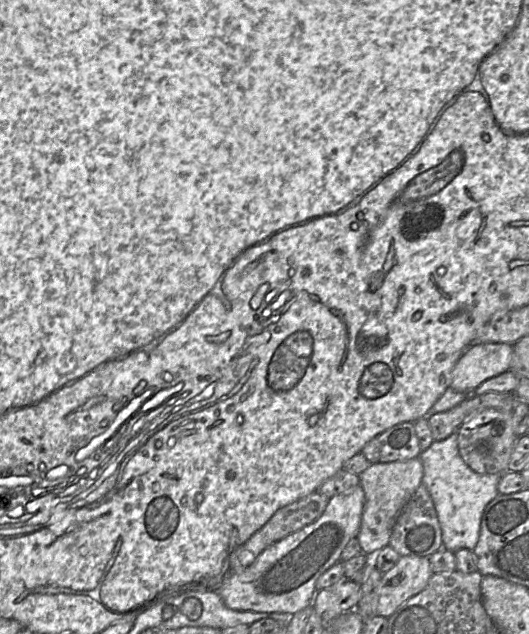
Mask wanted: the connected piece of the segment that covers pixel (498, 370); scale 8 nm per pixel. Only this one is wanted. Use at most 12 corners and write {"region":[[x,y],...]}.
{"region":[[470,345],[450,388],[472,394],[508,371],[513,345]]}

